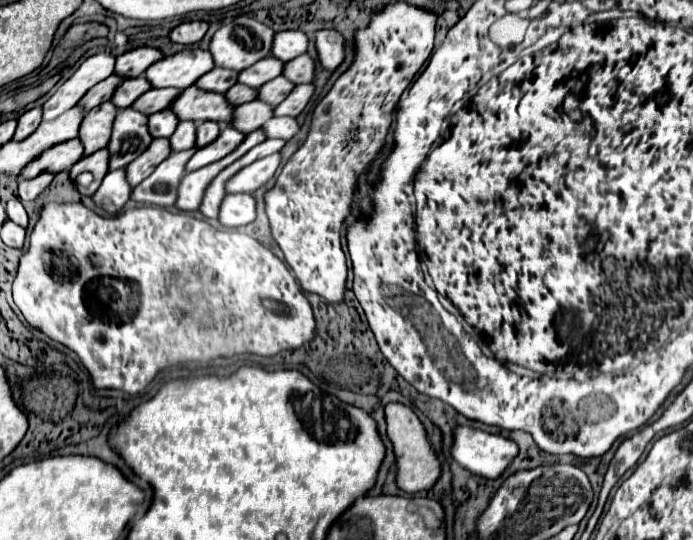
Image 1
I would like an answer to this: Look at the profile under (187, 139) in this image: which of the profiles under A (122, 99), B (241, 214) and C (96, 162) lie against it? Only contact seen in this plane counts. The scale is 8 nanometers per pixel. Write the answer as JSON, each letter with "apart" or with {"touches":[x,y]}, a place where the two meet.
{"A":"apart","B":"apart","C":"apart"}

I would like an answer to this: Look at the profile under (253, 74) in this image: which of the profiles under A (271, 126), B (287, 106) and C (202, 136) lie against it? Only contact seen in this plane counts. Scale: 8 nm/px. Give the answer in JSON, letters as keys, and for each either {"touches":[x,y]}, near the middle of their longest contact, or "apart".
{"A":"apart","B":"apart","C":"apart"}

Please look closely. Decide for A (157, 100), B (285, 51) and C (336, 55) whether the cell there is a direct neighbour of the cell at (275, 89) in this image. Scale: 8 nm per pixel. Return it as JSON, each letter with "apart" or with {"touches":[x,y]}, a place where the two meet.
{"A":"apart","B":"apart","C":"apart"}

